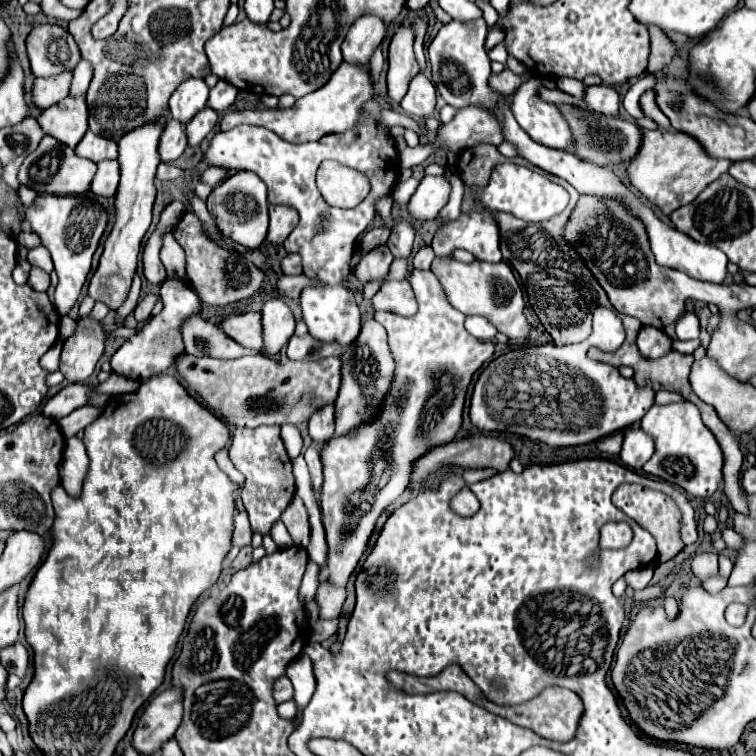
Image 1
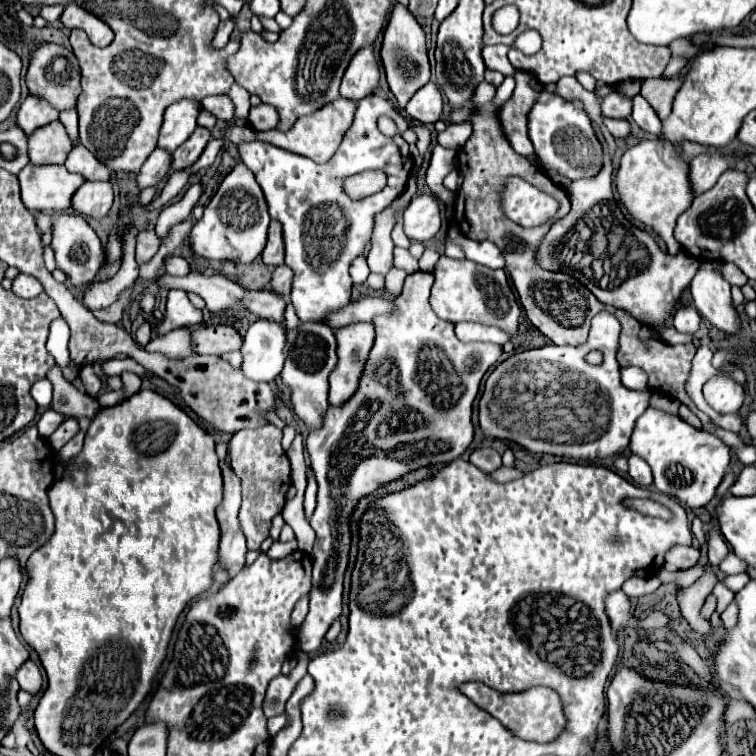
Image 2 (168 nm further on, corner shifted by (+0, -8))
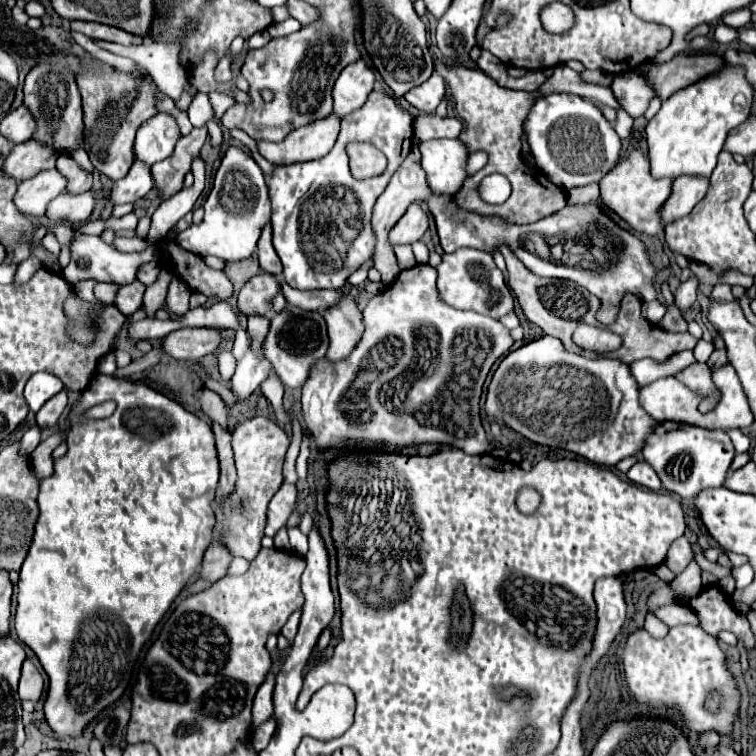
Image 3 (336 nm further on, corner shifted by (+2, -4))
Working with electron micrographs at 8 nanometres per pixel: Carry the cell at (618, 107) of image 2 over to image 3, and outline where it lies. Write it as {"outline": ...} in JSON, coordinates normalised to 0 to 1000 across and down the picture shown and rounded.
{"outline":[[[840,94],[811,102],[808,120],[811,120],[813,131],[819,134],[821,144],[827,144],[835,155],[848,155],[853,149],[861,128],[866,128],[864,118],[858,118],[858,112],[853,112],[853,102],[843,99]]]}

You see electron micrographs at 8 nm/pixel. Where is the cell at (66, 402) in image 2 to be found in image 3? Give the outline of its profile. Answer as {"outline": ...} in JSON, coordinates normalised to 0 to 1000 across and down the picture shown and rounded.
{"outline":[[[83,515],[83,517],[78,517],[73,525],[67,525],[67,528],[52,541],[52,546],[49,546],[49,560],[54,562],[54,567],[73,562],[86,538],[89,538],[89,517]]]}

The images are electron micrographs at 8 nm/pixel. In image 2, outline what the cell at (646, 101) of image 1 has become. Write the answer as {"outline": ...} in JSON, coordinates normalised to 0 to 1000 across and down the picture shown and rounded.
{"outline":[[[903,99],[901,102],[864,102],[853,104],[848,112],[848,126],[858,134],[858,139],[869,147],[872,157],[877,160],[888,149],[888,136],[898,115],[903,112]]]}

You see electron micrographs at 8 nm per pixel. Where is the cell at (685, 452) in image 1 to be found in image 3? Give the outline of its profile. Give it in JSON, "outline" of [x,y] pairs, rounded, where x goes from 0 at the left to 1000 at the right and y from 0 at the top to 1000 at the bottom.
{"outline":[[[877,557],[864,565],[848,594],[853,610],[866,620],[877,644],[901,660],[919,660],[927,649],[954,644],[962,620],[970,610],[972,594],[967,581],[956,570],[940,570],[930,565],[914,565],[906,560]]]}

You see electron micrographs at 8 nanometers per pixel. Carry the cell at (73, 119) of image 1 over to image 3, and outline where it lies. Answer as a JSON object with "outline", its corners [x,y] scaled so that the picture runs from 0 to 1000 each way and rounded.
{"outline":[[[38,184],[17,194],[17,202],[12,202],[12,208],[7,210],[4,226],[9,226],[22,239],[30,239],[33,234],[49,231],[54,224],[70,224],[73,213],[75,202],[67,192]]]}

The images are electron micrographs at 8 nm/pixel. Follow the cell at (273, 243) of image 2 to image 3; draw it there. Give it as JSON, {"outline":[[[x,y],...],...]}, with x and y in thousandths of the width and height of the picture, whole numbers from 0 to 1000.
{"outline":[[[358,298],[348,300],[345,319],[340,324],[340,335],[343,335],[343,348],[345,348],[348,358],[356,358],[361,364],[372,364],[372,345],[364,335],[361,321],[358,321]]]}

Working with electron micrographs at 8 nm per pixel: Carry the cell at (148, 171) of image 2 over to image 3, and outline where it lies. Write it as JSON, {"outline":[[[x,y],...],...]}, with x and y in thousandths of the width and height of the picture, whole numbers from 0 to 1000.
{"outline":[[[179,213],[176,221],[171,224],[171,229],[163,237],[152,239],[152,245],[147,250],[147,266],[152,271],[176,269],[184,261],[192,261],[200,250],[202,250],[200,221],[189,213]]]}

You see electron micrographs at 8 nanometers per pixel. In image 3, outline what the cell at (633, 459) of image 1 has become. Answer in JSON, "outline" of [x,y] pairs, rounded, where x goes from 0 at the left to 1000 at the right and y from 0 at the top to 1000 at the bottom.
{"outline":[[[843,610],[832,623],[829,631],[835,639],[843,639],[848,644],[856,644],[861,649],[872,649],[874,647],[874,636],[869,631],[869,626],[864,623],[864,618],[856,610]]]}

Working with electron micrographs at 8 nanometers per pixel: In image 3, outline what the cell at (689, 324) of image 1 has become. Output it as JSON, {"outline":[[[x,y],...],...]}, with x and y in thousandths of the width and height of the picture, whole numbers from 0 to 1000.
{"outline":[[[914,366],[914,369],[909,369],[906,374],[901,374],[901,377],[896,380],[896,385],[890,388],[893,403],[896,403],[901,411],[909,411],[909,409],[919,401],[919,393],[922,393],[922,377],[925,377],[922,366]]]}

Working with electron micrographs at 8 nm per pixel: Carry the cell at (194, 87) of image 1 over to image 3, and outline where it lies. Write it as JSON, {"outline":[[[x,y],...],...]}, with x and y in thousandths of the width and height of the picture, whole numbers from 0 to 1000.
{"outline":[[[210,149],[208,155],[192,160],[192,165],[187,165],[181,173],[179,210],[192,213],[194,218],[221,210],[229,202],[237,181],[239,173],[231,155],[226,149]]]}

